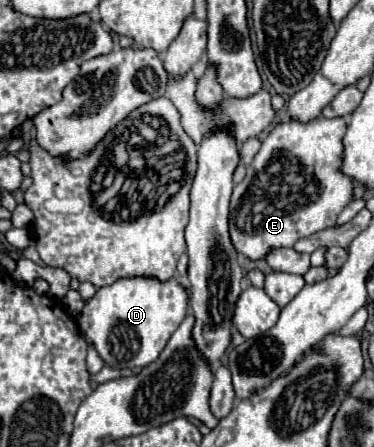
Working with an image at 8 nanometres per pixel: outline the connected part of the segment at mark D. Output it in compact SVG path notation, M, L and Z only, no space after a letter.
M152 276L120 278L84 302L78 316L82 336L92 342L104 364L112 368L144 368L164 350L172 332L180 326L188 310L188 290L174 278L160 282Z

